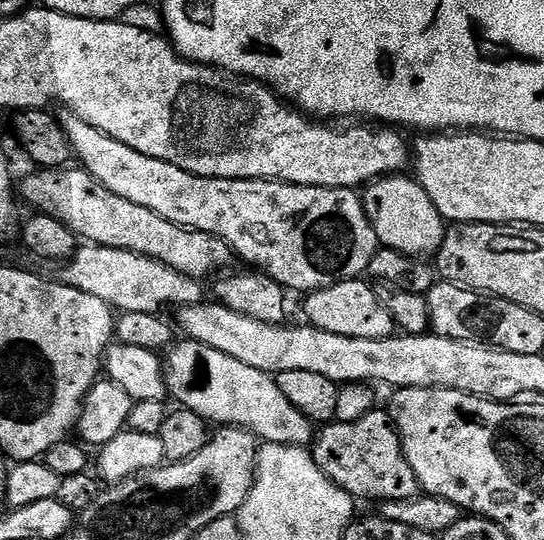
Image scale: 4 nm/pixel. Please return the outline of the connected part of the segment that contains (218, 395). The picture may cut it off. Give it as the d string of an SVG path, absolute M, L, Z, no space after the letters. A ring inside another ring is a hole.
M189 339L180 341L169 350L170 358L165 358L164 368L169 396L175 397L181 408L192 410L218 427L247 429L262 443L306 447L313 442L315 422L288 403L271 374L256 371L256 367L248 367L248 363L240 363L240 359L224 355L224 351L204 347Z

